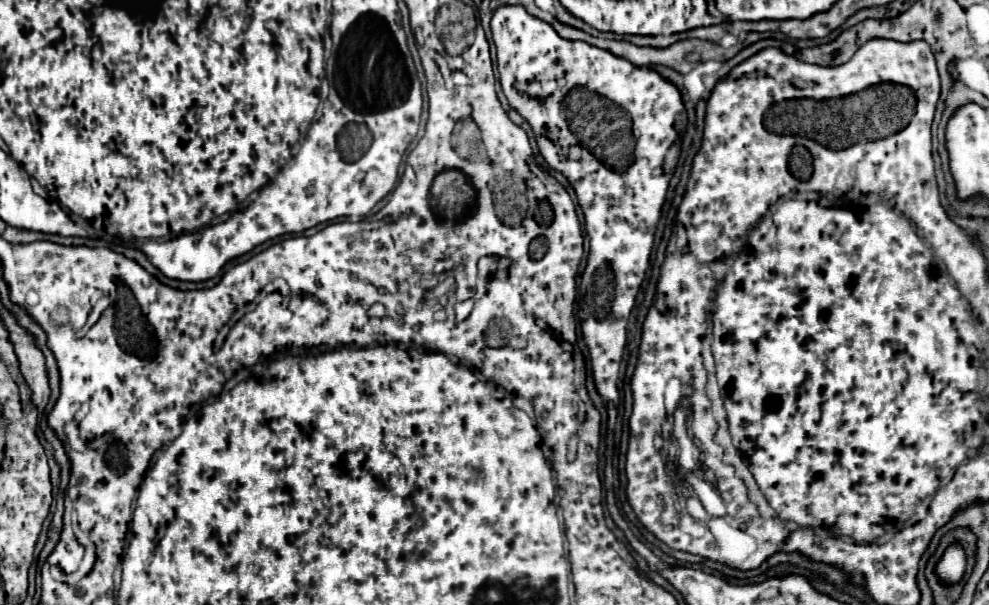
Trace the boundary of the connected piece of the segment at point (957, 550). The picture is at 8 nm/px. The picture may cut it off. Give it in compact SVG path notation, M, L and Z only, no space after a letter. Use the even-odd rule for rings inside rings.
M952 546L944 552L940 564L936 566L936 574L944 584L956 584L962 580L966 570L966 554L960 546Z

